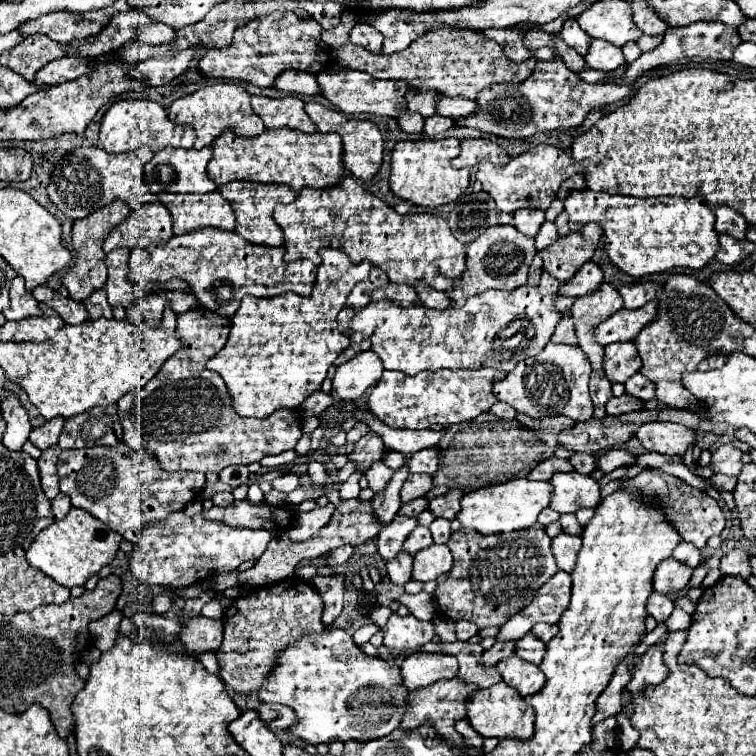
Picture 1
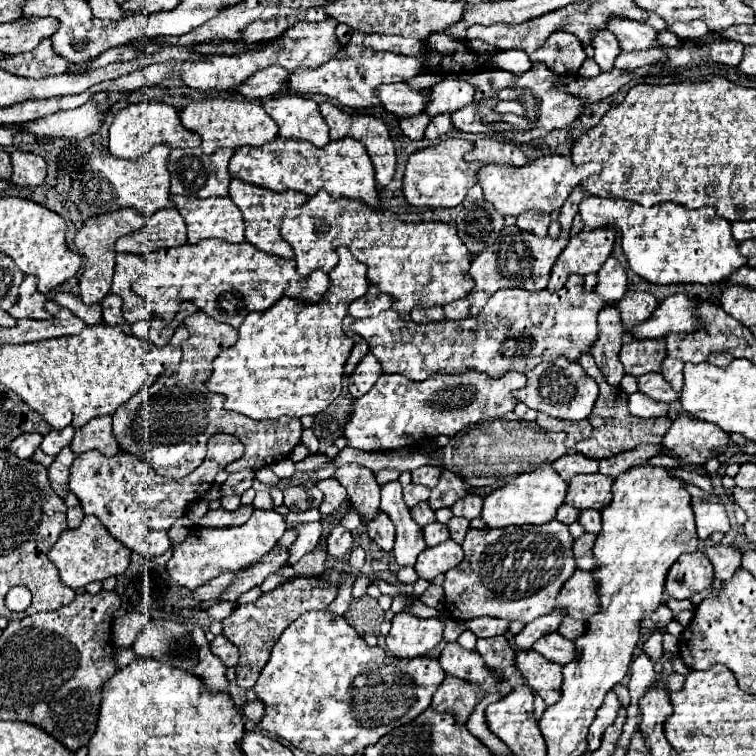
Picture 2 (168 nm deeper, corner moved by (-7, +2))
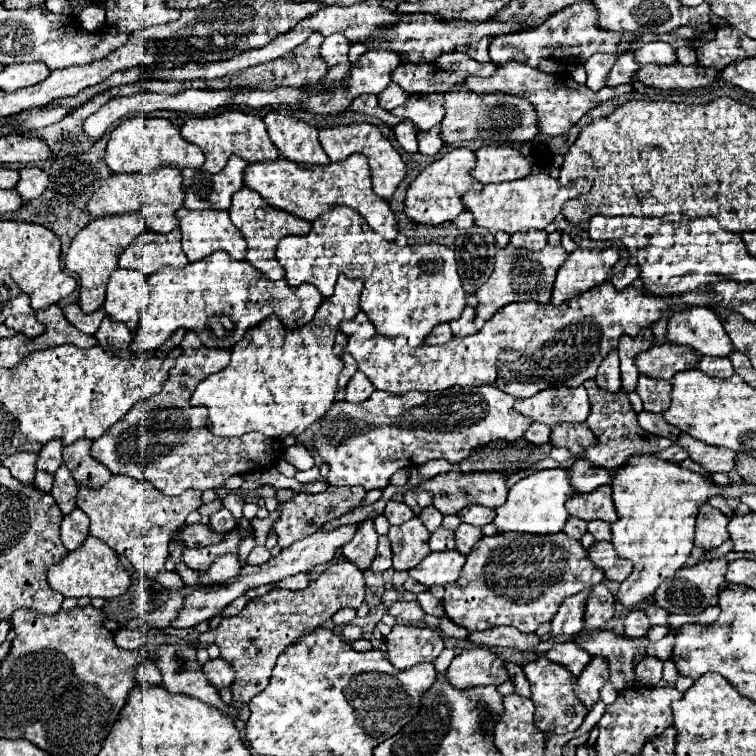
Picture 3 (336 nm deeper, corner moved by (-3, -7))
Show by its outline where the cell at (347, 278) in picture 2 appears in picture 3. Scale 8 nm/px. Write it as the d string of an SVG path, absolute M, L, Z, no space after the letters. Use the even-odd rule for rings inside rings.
M344 275L338 277L336 291L332 297L324 299L318 307L312 323L304 325L302 329L288 331L280 323L278 317L268 317L260 325L248 329L244 339L234 345L232 349L232 361L226 369L220 373L214 373L212 377L206 377L194 391L190 405L192 407L206 407L208 409L208 429L214 435L222 437L240 437L250 431L258 431L266 437L284 439L288 435L300 435L304 429L308 429L314 421L318 421L332 401L336 401L336 385L342 371L342 359L332 355L334 337L338 333L338 325L344 319L354 319L358 313L358 299L362 293L362 281L360 279L348 279Z

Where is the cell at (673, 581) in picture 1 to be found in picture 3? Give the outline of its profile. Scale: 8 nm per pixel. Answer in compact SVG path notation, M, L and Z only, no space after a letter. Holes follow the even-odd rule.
M706 559L696 563L694 567L684 567L676 571L674 577L666 579L654 593L654 603L668 613L682 613L682 615L700 615L706 607L718 605L718 589L724 581L724 569L728 559Z

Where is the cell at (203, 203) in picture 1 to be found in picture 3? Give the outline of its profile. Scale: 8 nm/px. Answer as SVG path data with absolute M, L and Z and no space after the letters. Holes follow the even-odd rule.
M178 209L176 217L180 221L180 231L182 231L182 249L188 257L188 261L200 261L206 255L214 251L226 251L230 253L232 259L242 261L246 257L246 241L242 233L232 225L228 211L218 211L218 209L202 209L202 211L192 211L192 209Z

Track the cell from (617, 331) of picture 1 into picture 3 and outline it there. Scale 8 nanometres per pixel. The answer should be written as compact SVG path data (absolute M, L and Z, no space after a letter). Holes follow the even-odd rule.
M704 307L676 313L668 321L666 339L670 343L690 345L700 355L708 357L728 357L730 353L734 353L734 345L716 319L716 313Z

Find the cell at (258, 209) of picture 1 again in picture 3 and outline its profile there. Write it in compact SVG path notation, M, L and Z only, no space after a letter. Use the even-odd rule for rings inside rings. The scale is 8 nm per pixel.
M244 187L240 189L234 197L232 197L232 207L230 207L230 219L232 223L240 229L240 233L244 235L246 243L248 243L248 255L246 255L246 261L258 269L260 273L264 273L270 281L276 281L276 279L282 279L284 277L284 269L278 265L276 261L276 245L282 237L288 237L288 235L304 235L308 233L308 229L312 227L312 223L304 221L304 219L298 219L286 211L280 211L280 209L274 209L270 207L256 191Z

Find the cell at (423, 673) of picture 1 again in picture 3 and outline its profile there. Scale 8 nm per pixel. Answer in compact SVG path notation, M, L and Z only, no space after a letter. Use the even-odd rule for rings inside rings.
M486 647L464 649L462 655L454 657L446 675L456 689L472 689L480 685L498 687L508 679L506 661Z

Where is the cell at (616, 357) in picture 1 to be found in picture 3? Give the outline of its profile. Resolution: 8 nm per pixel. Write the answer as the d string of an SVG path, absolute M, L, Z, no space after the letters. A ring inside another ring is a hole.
M664 343L664 345L652 345L648 351L640 353L636 357L636 365L642 375L654 379L672 379L672 375L676 375L678 371L696 369L698 359L700 357L692 347Z

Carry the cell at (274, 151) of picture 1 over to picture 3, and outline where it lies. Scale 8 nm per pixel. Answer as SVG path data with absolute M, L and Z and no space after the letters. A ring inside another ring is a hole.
M350 155L348 159L330 165L300 165L288 159L250 163L244 179L246 179L246 187L258 191L260 197L268 201L268 205L292 213L304 221L314 221L324 211L338 205L346 205L356 209L368 221L368 225L376 233L380 233L386 241L398 239L396 217L390 205L382 197L374 195L370 183L370 167L364 155Z

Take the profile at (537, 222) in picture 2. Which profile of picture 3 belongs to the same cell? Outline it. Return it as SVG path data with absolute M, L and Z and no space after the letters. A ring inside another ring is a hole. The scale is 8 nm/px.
M528 229L528 231L520 231L514 233L510 237L510 245L516 249L528 249L528 251L540 251L546 247L546 233L544 231L536 231L536 229Z

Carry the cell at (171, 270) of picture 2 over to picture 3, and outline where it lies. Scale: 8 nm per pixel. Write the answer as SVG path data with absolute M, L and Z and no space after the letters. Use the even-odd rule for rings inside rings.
M216 251L182 269L164 267L148 277L148 285L150 305L142 311L140 327L130 341L130 351L134 353L158 349L178 329L196 333L208 349L232 349L250 327L268 315L276 315L286 329L294 331L310 323L322 303L322 295L314 285L304 283L292 289L286 279L268 281L246 261L230 259L226 251Z

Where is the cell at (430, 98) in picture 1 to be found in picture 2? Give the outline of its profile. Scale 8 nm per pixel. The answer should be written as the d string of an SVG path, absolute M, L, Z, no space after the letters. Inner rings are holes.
M382 84L380 90L380 102L384 108L400 118L416 116L424 112L424 104L428 102L426 90L414 92L414 88L408 88L408 84Z

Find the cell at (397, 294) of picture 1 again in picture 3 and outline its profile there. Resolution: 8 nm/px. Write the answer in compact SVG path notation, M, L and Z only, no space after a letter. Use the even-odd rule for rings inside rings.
M442 323L442 325L438 325L438 327L430 333L430 337L426 339L426 343L428 343L428 345L440 345L440 343L448 343L452 337L454 337L454 335L452 335L452 331L450 331L450 325L448 325L448 323Z

